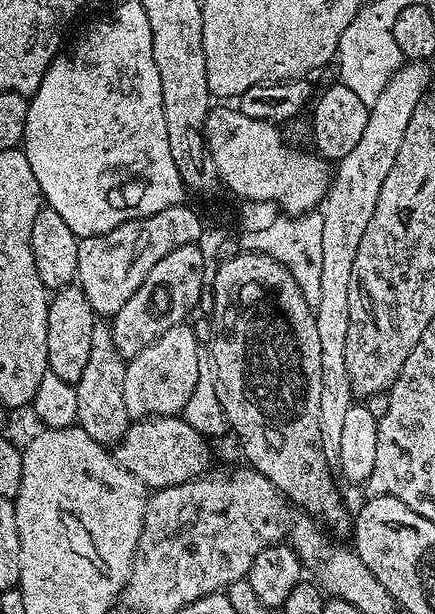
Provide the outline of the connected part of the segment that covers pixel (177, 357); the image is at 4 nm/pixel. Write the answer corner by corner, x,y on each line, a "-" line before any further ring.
183,324
168,328
160,340
129,359
124,376
124,404
131,419
149,420
181,415
197,386
202,357
193,328
190,324

